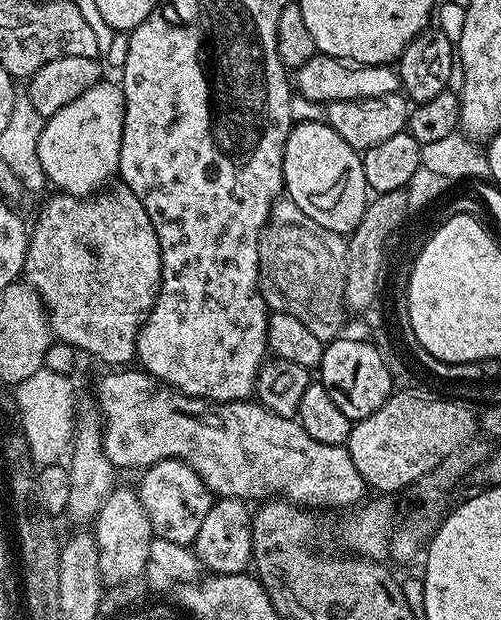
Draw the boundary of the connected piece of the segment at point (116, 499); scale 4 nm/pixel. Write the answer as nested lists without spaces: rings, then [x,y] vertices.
[[[123,484],[116,485],[93,519],[93,533],[99,549],[99,571],[108,587],[142,578],[148,573],[146,570],[149,569],[151,561],[150,544],[153,535],[149,516],[139,499],[138,489],[131,487],[130,490]]]

